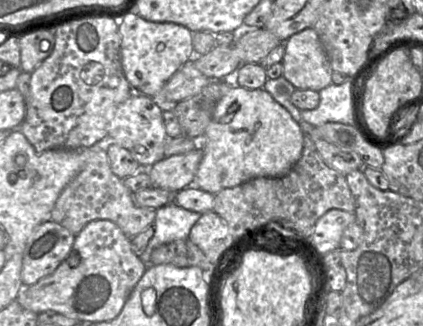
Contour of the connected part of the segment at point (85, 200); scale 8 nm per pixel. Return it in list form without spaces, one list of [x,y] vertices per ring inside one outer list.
[[[105,145],[85,149],[85,166],[65,187],[51,212],[50,220],[67,228],[74,235],[79,234],[90,222],[109,220],[120,227],[123,233],[133,238],[154,223],[156,210],[137,207],[133,193],[111,168]]]

